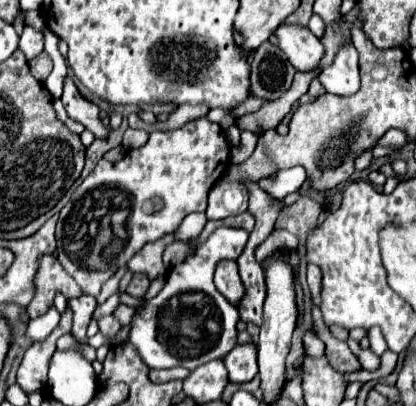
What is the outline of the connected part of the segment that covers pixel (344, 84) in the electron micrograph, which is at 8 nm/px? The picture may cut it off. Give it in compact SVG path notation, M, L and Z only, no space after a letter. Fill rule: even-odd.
M353 46L343 48L337 54L335 62L321 70L317 80L323 84L327 92L349 96L355 94L359 88L359 64L357 64L357 50Z

